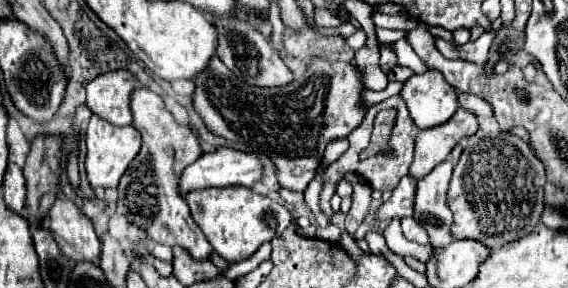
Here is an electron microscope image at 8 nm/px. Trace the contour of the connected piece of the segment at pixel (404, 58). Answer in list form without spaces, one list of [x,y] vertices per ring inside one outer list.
[[[407,38],[397,40],[397,44],[395,44],[393,48],[395,48],[397,60],[399,60],[401,66],[409,66],[413,72],[423,72],[423,70],[427,70],[427,66],[421,62],[421,58],[413,52],[411,44],[407,42]]]

